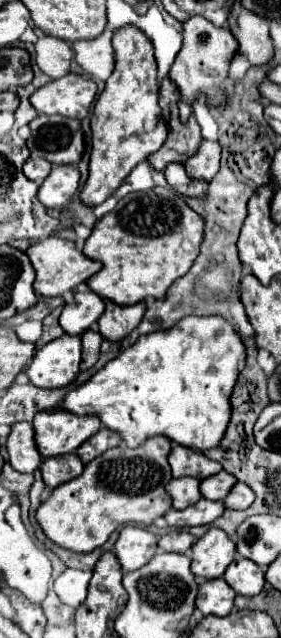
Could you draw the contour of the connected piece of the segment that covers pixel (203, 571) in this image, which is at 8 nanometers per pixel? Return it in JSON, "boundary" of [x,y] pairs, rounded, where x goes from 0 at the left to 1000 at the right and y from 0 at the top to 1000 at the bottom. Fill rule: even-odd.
{"boundary":[[[751,828],[680,859],[680,897],[715,909],[786,906],[829,881],[836,850],[779,828]]]}

